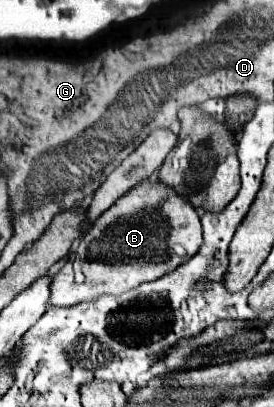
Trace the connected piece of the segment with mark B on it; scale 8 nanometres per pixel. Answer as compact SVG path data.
M151 176L137 186L133 186L127 194L123 194L111 208L107 208L85 232L85 236L79 238L75 250L67 256L67 262L53 274L51 280L51 298L49 304L53 306L73 306L79 302L95 300L101 294L113 294L119 296L141 282L151 282L167 272L175 270L179 264L189 260L201 246L203 234L201 234L201 220L195 208L179 196L173 188L163 184L157 176Z

